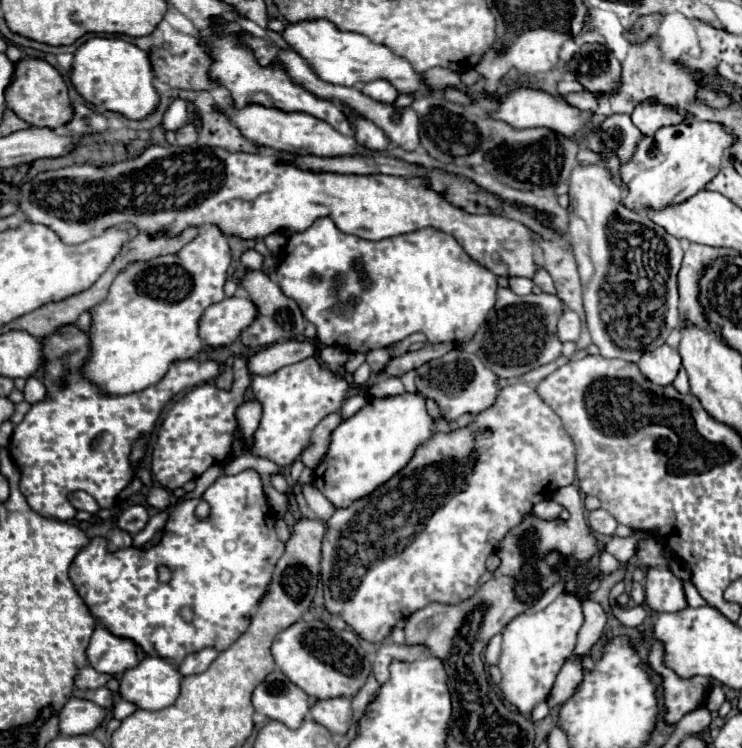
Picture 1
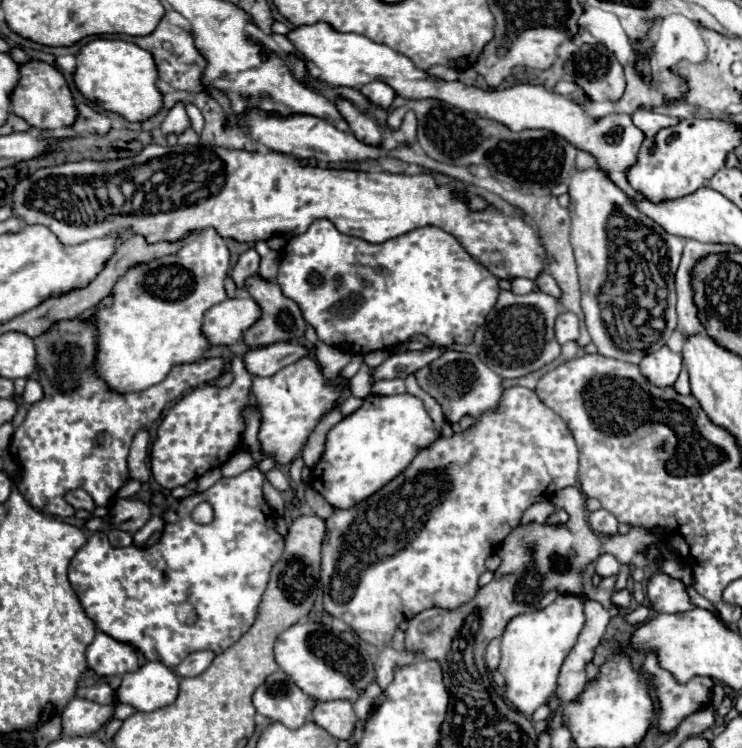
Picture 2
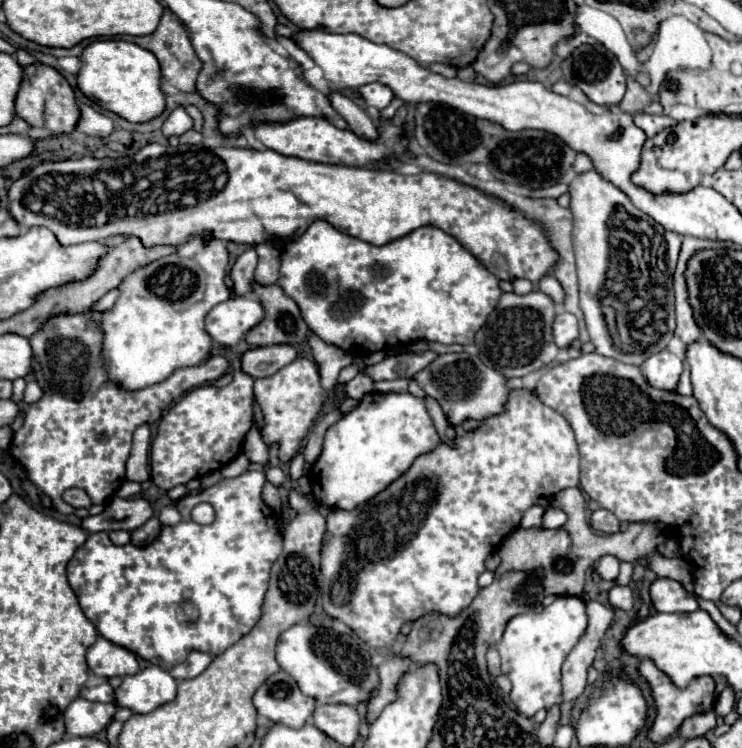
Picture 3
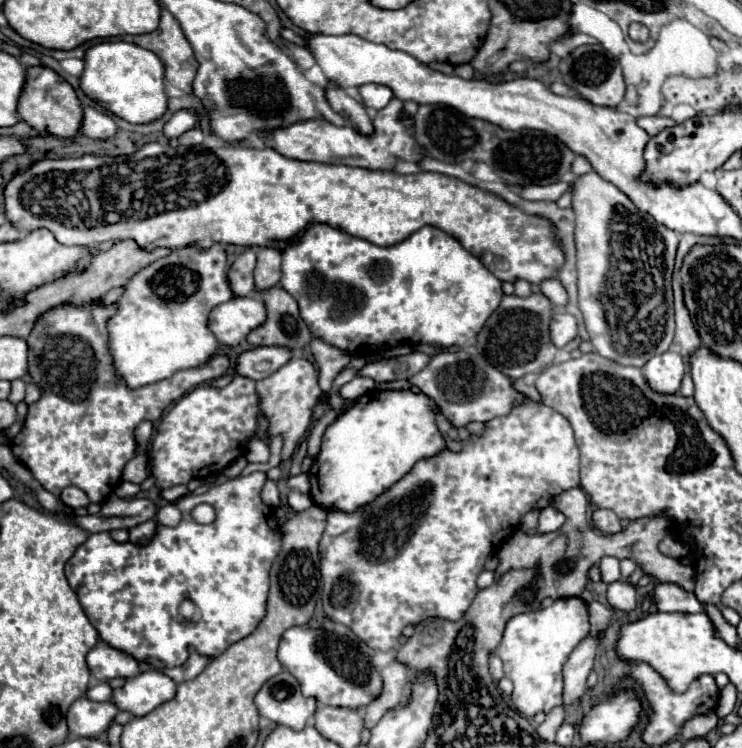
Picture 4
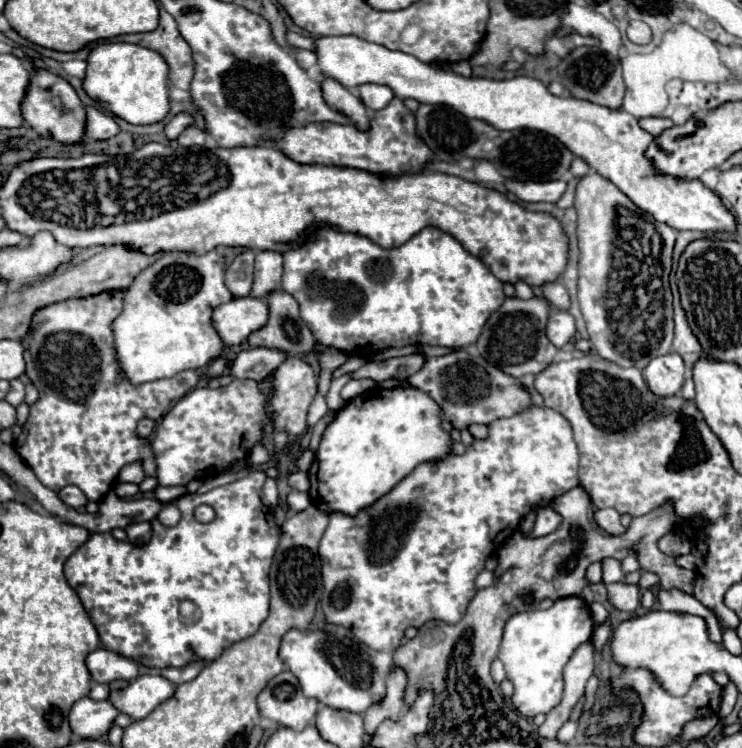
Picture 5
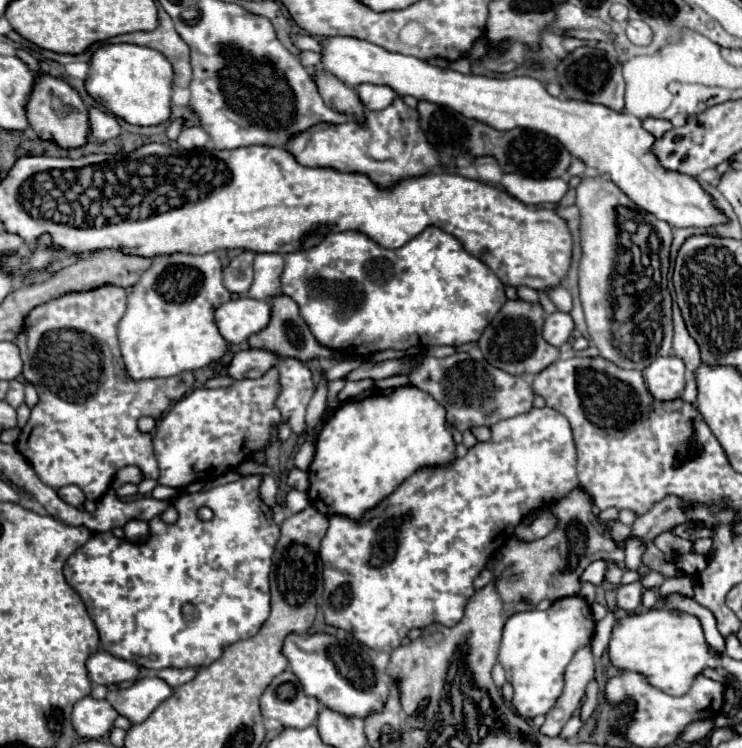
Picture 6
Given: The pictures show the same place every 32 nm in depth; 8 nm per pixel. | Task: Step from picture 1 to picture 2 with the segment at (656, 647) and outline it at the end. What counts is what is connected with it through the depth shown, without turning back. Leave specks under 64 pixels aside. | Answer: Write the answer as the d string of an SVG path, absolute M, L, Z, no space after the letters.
M654 652L646 656L646 662L642 668L646 674L654 678L654 684L658 690L662 732L674 730L682 722L682 718L710 704L710 694L714 686L712 678L696 676L688 684L680 684L668 670L660 668Z

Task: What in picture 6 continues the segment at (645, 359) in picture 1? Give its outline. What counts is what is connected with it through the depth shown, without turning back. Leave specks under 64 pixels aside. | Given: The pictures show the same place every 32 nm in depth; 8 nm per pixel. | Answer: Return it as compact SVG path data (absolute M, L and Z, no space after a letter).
M670 354L656 358L648 368L642 370L648 390L656 400L674 400L680 396L686 384L684 362Z

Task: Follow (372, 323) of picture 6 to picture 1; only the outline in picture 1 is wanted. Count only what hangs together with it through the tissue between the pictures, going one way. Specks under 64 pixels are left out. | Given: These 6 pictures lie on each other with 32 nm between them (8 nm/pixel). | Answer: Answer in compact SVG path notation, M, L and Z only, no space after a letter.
M318 218L308 230L290 236L276 276L282 292L296 300L304 318L316 326L318 340L348 352L386 348L414 332L422 332L428 342L470 340L494 306L498 290L496 276L476 264L450 234L424 228L370 242L340 232L330 218Z

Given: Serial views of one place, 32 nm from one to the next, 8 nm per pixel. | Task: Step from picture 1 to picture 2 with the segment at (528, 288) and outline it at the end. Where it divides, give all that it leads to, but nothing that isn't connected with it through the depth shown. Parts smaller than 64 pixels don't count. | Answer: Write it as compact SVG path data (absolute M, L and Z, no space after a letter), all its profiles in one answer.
M512 278L510 284L512 284L512 292L516 294L528 294L534 290L534 282L528 278Z

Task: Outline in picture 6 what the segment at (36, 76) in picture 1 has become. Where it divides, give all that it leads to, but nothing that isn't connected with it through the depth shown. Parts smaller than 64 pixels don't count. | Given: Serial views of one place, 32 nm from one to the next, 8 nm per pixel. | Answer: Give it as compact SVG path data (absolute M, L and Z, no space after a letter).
M46 72L34 80L34 88L26 104L26 116L28 116L28 124L40 138L54 140L56 144L64 148L76 148L76 146L86 144L86 138L90 134L88 110L84 102L80 100L78 92L68 82L54 78Z

